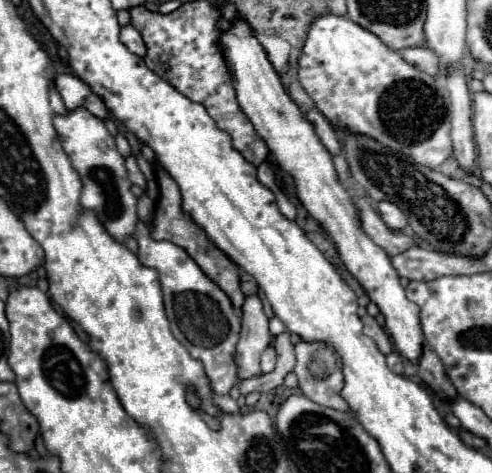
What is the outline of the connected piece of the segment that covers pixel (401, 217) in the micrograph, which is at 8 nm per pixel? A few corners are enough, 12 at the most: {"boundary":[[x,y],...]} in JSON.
{"boundary":[[380,201],[378,213],[390,229],[408,225],[406,215],[392,201]]}

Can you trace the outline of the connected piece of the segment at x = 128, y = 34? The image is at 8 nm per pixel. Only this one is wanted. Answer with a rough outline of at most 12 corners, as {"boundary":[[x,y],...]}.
{"boundary":[[122,25],[120,41],[134,55],[146,53],[140,33],[132,25]]}

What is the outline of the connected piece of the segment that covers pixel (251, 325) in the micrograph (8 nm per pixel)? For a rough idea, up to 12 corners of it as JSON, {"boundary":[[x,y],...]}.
{"boundary":[[256,295],[246,297],[236,349],[238,379],[262,375],[272,343]]}

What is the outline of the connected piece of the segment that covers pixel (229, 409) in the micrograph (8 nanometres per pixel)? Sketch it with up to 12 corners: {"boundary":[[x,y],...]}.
{"boundary":[[214,395],[224,413],[238,413],[240,407],[230,395]]}

